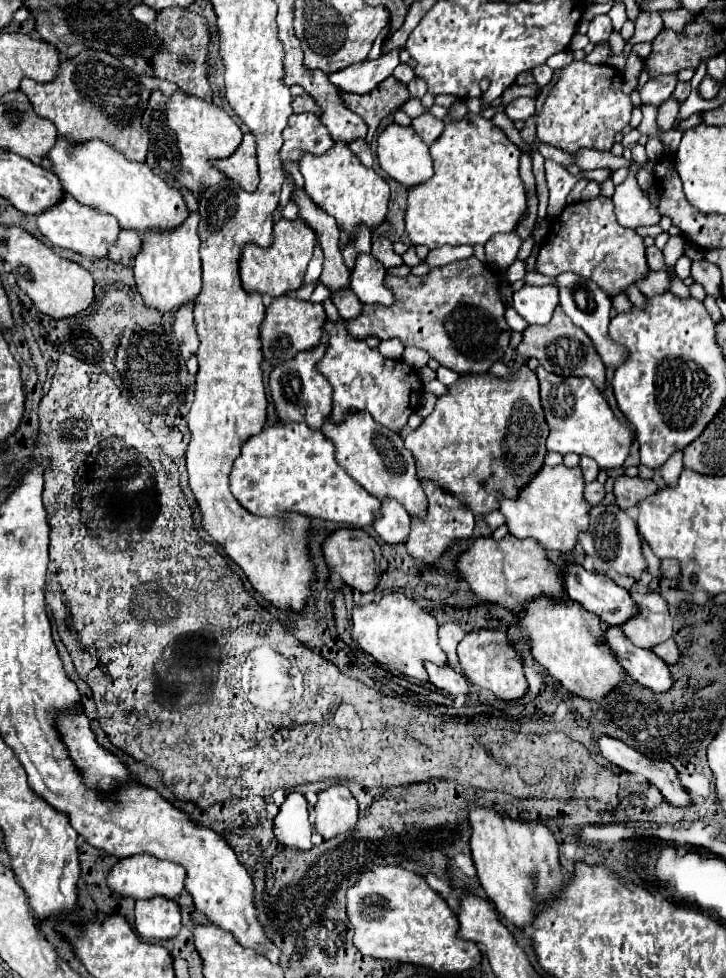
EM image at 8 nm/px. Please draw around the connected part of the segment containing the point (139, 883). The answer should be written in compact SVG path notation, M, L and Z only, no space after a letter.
M138 854L138 856L122 858L120 862L116 862L110 868L110 872L106 874L106 884L114 894L124 896L124 898L132 898L132 900L152 898L152 896L176 898L184 888L184 876L186 876L186 870L180 864L162 862L150 854Z

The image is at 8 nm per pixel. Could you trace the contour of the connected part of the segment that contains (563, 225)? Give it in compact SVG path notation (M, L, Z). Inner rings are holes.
M596 196L588 202L570 204L552 224L552 234L540 248L536 258L536 270L546 276L558 276L560 272L574 272L578 276L594 280L608 296L624 292L628 284L644 278L648 272L642 238L616 222L614 204L606 196Z

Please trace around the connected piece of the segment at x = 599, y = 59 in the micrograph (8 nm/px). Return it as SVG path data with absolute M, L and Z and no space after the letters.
M610 45L596 46L592 52L586 54L585 60L591 64L604 64L612 56Z

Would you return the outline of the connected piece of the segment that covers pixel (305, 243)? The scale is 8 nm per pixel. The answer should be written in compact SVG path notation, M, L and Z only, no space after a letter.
M280 218L274 224L274 240L268 248L256 248L256 244L244 244L244 252L240 252L240 276L242 284L248 292L260 292L260 294L270 294L270 296L282 296L292 290L298 290L306 272L306 266L312 258L312 250L316 246L316 236L310 230L310 226L304 220L284 220Z

